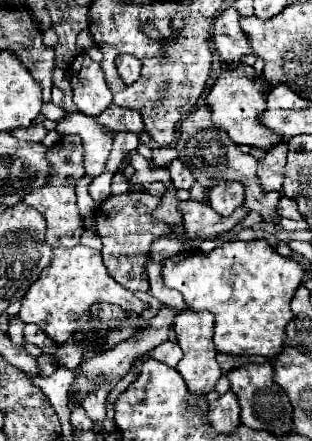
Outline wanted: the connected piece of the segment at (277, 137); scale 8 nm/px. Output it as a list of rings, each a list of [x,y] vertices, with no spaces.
[[[244,63],[238,65],[238,69],[234,69],[234,73],[222,71],[208,95],[208,107],[214,117],[214,125],[226,129],[226,133],[230,135],[230,139],[236,145],[250,145],[250,147],[258,147],[262,151],[272,149],[284,137],[276,131],[266,129],[260,123],[260,115],[266,111],[268,89],[270,89],[270,85],[266,85],[266,81],[254,71],[254,67],[248,67]]]

